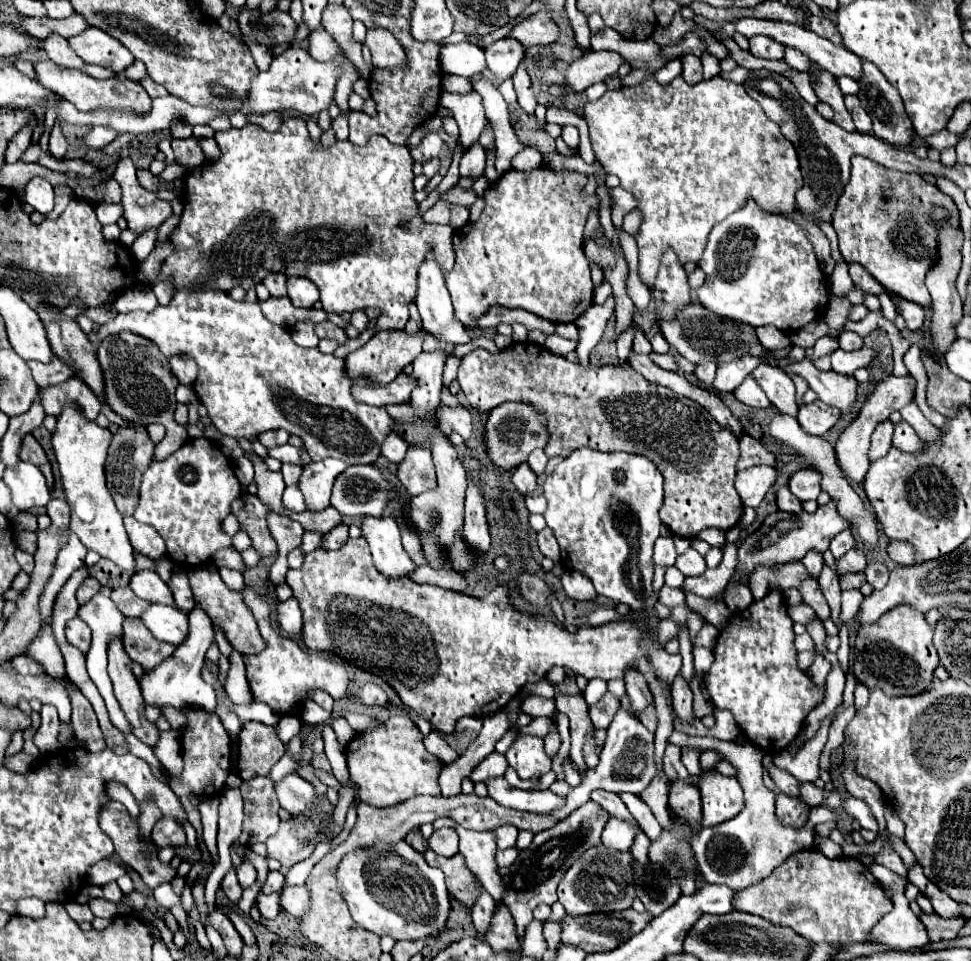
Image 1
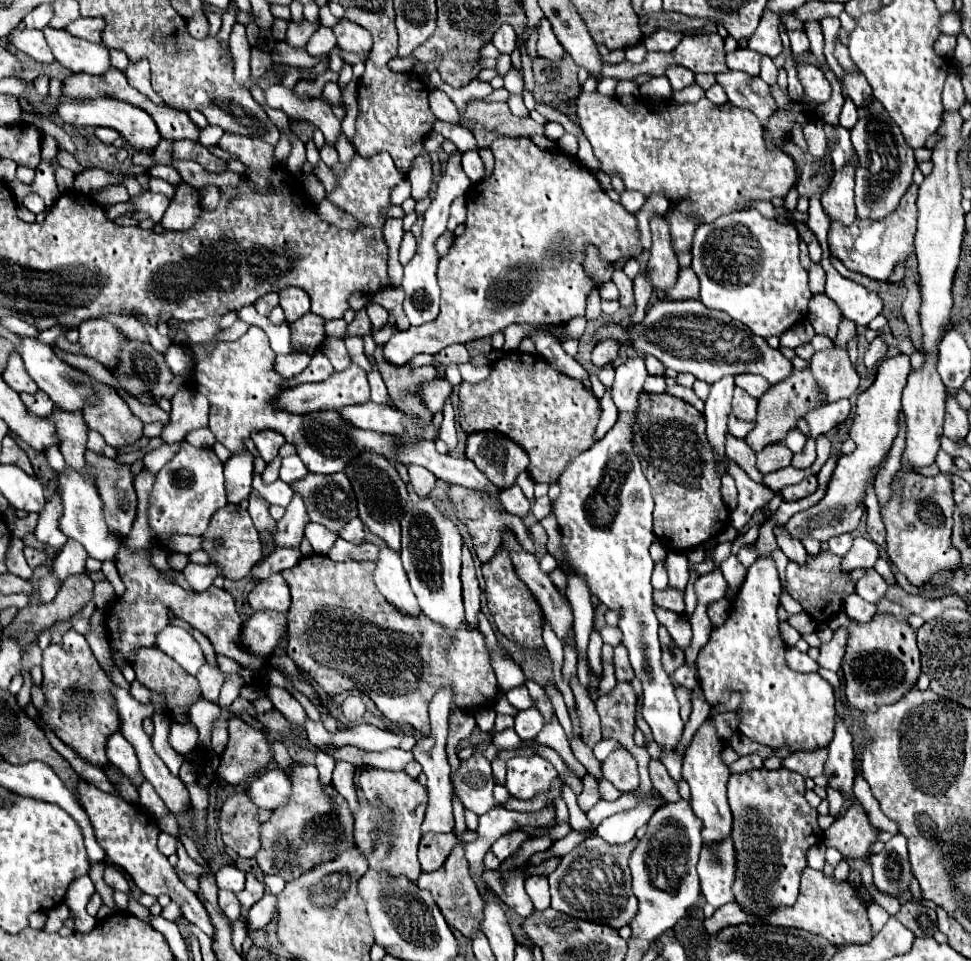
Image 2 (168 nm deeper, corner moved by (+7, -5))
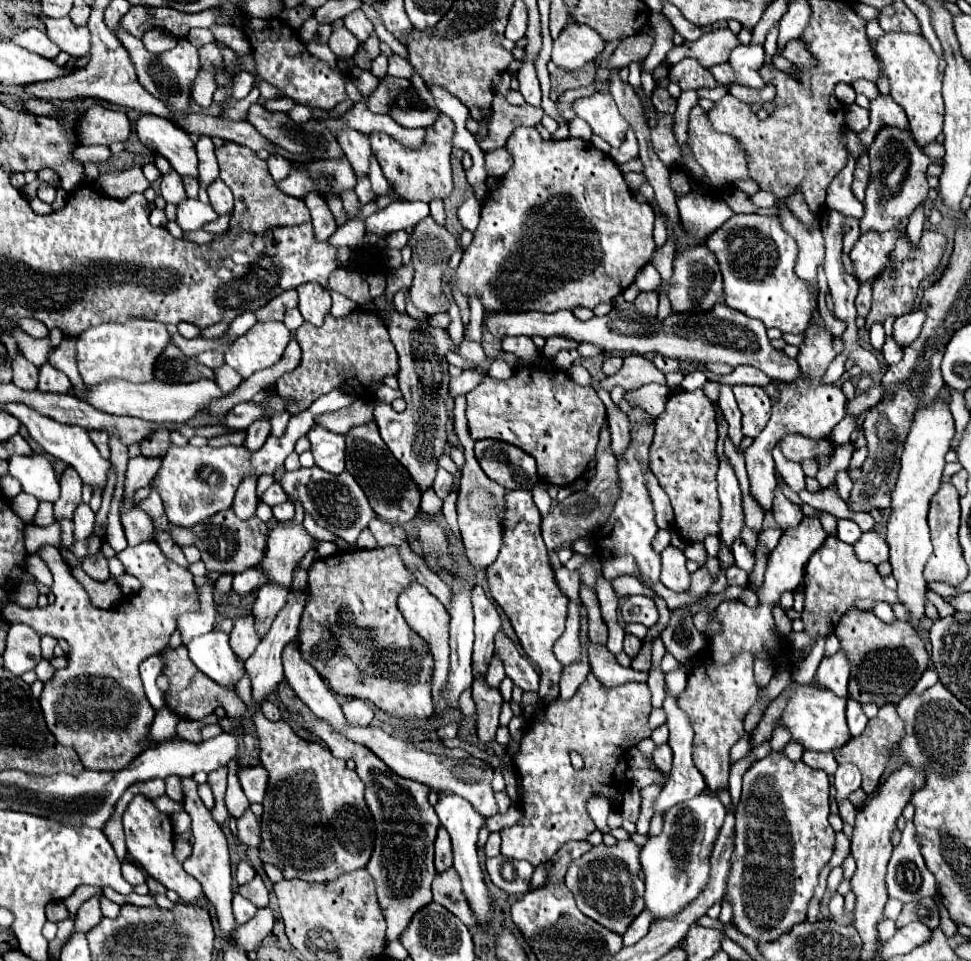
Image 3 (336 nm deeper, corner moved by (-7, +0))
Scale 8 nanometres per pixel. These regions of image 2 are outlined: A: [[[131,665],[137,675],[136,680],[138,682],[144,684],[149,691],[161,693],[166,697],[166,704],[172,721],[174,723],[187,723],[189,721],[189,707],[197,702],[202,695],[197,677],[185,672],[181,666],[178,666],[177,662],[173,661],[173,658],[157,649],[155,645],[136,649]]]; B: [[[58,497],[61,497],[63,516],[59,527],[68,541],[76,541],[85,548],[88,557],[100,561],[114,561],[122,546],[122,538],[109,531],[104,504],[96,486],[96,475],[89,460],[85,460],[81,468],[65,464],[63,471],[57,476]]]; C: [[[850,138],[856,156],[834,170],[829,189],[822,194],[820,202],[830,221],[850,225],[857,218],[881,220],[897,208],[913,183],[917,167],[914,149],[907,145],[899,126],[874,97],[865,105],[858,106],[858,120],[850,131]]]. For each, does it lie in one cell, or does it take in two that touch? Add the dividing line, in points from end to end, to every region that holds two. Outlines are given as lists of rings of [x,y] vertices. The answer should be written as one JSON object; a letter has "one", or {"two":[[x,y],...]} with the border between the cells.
{"A":"one","B":"one","C":{"two":[[856,156],[858,157],[858,165],[856,167],[853,190],[855,215],[857,217]]}}

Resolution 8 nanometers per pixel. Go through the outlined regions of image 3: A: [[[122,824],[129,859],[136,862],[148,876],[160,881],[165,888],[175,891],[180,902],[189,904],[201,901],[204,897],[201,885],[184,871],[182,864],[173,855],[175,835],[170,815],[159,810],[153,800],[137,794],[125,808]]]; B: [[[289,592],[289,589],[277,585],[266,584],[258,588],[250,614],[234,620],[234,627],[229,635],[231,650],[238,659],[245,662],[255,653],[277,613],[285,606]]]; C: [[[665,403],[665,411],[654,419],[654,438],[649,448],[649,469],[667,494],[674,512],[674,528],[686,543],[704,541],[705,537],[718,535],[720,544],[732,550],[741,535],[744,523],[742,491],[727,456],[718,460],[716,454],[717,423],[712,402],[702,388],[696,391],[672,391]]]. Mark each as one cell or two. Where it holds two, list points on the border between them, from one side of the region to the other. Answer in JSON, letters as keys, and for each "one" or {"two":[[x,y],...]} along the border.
{"A":"one","B":{"two":[[250,613],[253,617],[255,632],[261,638]]},"C":{"two":[[720,460],[715,476],[719,501],[718,534]]}}

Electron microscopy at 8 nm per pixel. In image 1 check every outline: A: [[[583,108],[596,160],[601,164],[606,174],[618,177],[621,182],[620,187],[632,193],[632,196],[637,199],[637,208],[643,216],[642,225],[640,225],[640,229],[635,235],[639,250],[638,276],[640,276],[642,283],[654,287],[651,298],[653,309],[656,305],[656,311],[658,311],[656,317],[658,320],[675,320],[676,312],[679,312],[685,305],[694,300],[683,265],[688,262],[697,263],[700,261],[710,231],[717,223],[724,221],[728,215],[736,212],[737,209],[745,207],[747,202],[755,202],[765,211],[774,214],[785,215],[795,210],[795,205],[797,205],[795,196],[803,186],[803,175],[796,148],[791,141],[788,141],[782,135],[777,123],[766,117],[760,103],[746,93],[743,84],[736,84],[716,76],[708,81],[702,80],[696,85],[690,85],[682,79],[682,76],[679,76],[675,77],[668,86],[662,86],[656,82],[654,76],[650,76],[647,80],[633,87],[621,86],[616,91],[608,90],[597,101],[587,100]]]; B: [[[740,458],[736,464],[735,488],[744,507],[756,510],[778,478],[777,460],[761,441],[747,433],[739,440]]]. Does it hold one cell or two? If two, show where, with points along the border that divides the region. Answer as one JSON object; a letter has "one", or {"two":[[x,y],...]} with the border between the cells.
{"A":{"two":[[682,265],[672,249],[667,247],[660,258],[653,285]]},"B":{"two":[[774,466],[755,465],[737,472]]}}

